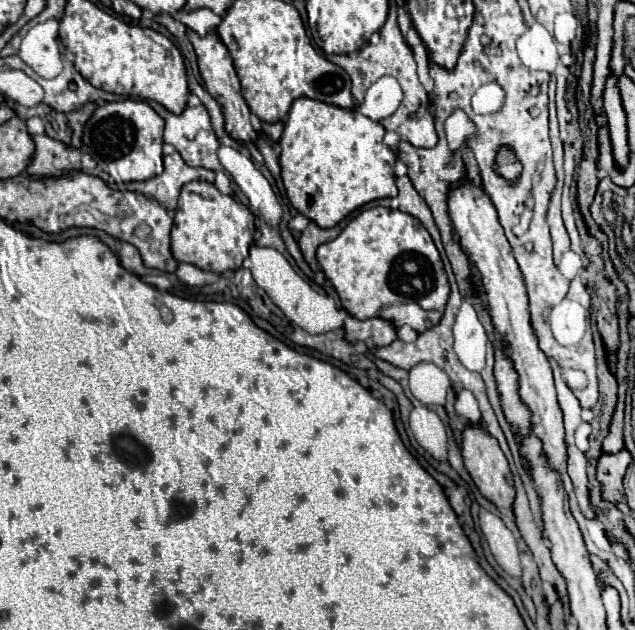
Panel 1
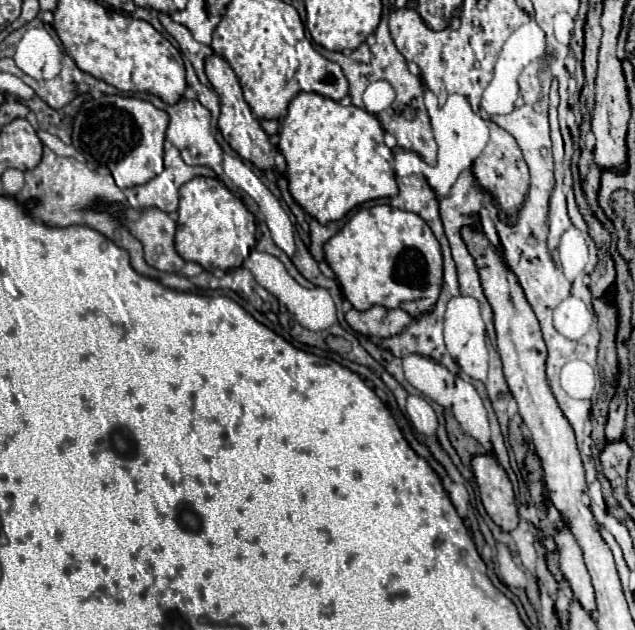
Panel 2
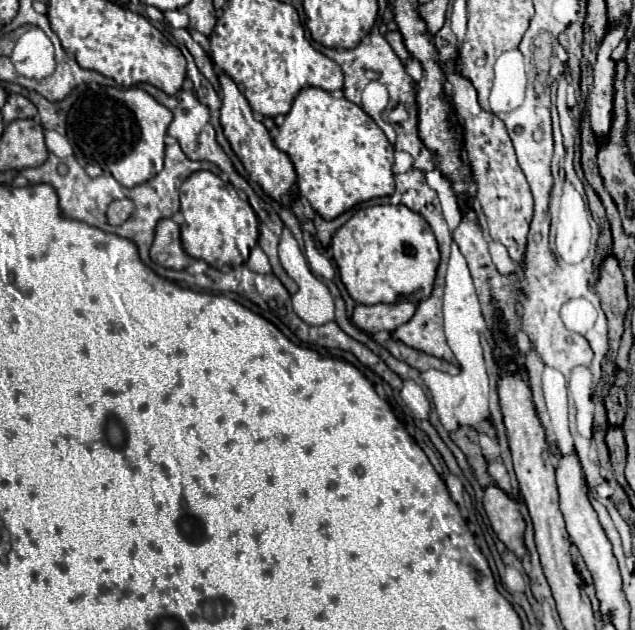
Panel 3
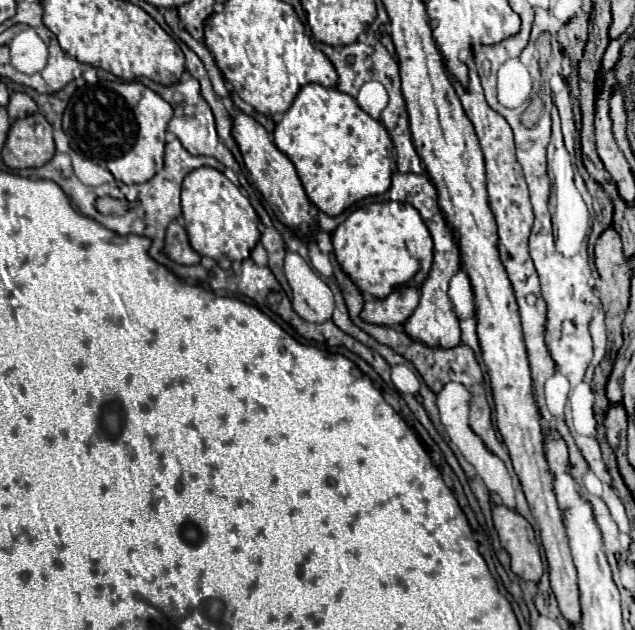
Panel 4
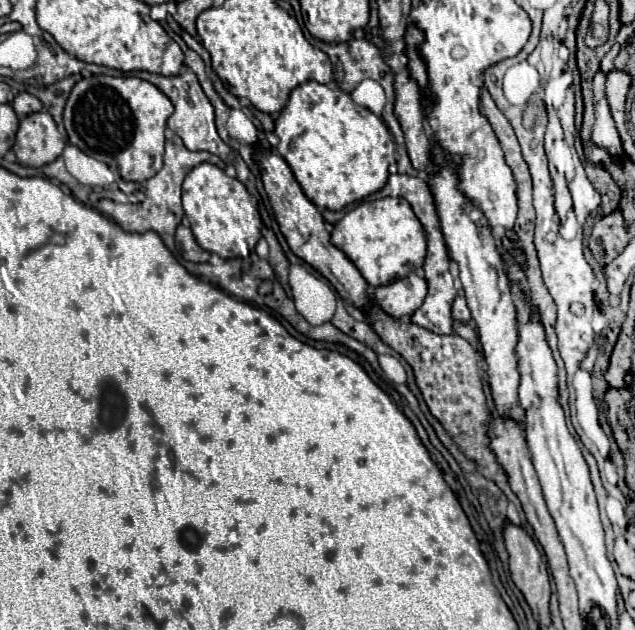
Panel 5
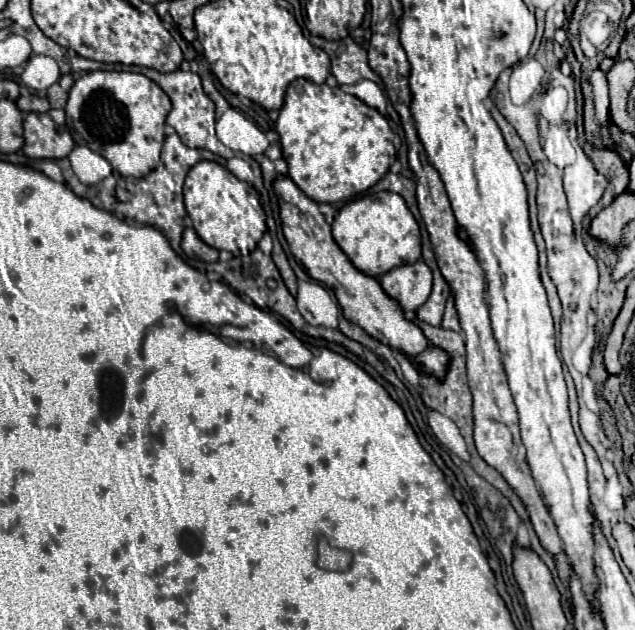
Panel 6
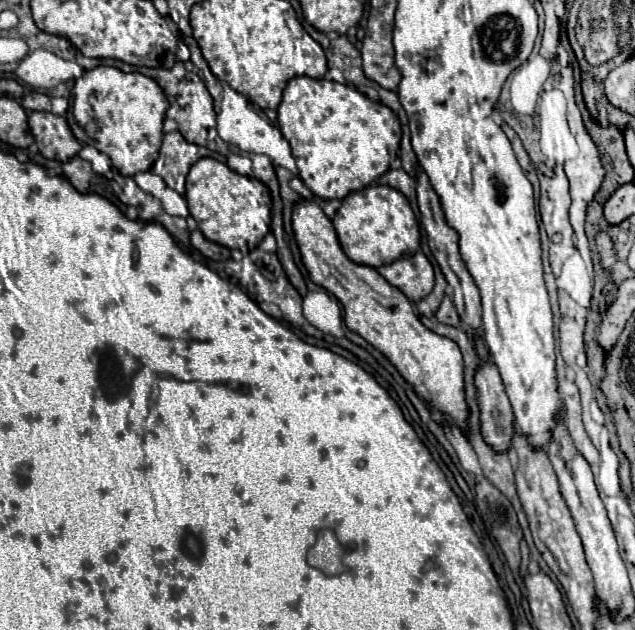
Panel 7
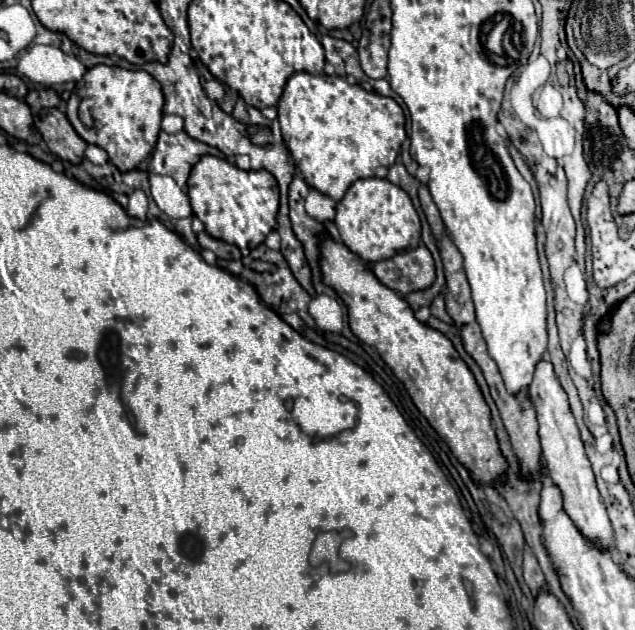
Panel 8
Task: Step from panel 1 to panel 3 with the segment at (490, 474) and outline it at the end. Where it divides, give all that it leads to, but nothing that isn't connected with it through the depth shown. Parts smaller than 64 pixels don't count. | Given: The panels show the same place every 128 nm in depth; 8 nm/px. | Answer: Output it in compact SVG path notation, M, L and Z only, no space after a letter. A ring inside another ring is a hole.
M496 484L484 488L484 510L490 518L490 526L496 536L518 556L526 554L524 548L524 530L526 522L516 508L516 502L510 494L506 494Z

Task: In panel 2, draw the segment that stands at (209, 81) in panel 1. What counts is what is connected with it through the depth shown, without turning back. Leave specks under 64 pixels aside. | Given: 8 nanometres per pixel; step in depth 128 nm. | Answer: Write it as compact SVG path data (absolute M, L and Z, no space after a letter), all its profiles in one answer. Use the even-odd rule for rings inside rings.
M212 54L206 58L204 62L204 70L206 70L206 76L212 84L212 88L218 92L218 98L220 98L220 108L222 108L222 114L220 114L220 120L218 120L218 128L224 136L224 140L248 162L252 162L256 168L260 170L276 170L276 164L274 164L274 148L266 136L266 132L262 130L262 126L258 124L258 120L252 116L252 110L250 106L246 104L244 96L242 96L242 88L240 88L240 82L234 74L234 70L230 68L230 64L218 56L218 54Z

